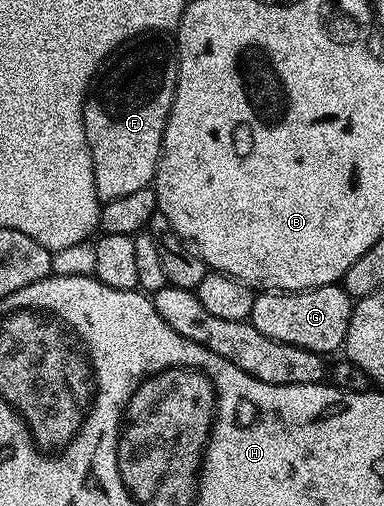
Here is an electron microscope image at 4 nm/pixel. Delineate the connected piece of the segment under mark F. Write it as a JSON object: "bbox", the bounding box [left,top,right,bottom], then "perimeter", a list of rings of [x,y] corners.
{"bbox":[83,34,179,201],"perimeter":[[[140,34],[120,44],[103,62],[83,105],[85,138],[93,158],[93,178],[100,201],[133,194],[133,190],[148,187],[154,181],[159,166],[159,153],[163,150],[163,135],[171,103],[175,100],[175,87],[179,81],[179,53],[174,39],[167,34]]]}

